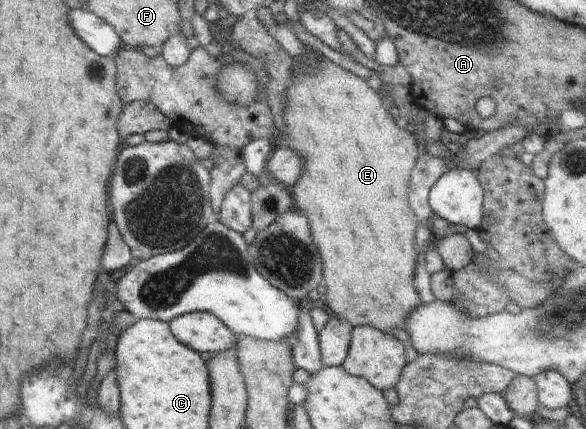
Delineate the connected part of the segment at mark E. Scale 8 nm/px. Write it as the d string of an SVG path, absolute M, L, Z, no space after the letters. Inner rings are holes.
M299 43L300 46L302 46L303 51L301 52L300 56L298 56L296 62L293 64L293 67L291 68L291 77L289 80L289 87L287 90L287 103L285 106L284 111L284 120L286 123L285 128L285 142L284 140L281 141L283 145L286 147L290 147L292 150L295 150L303 160L303 169L300 173L300 176L297 178L296 184L290 188L291 196L293 197L294 202L294 208L298 209L300 212L304 213L308 218L309 221L312 224L312 228L310 228L310 232L312 232L312 240L314 241L314 244L318 247L318 252L320 253L320 256L322 256L322 266L324 266L324 280L322 282L326 282L326 288L327 292L325 294L327 305L330 307L330 310L334 312L334 314L337 314L338 317L341 319L347 320L353 327L358 325L368 325L374 328L377 328L378 330L381 330L382 332L385 332L388 335L392 335L391 332L389 333L388 330L390 328L394 327L401 327L405 329L405 320L406 316L408 316L408 313L411 313L410 310L414 310L418 304L420 304L420 298L418 298L418 294L416 294L416 290L414 290L414 282L412 282L412 274L414 274L414 268L416 268L416 258L417 258L417 252L414 249L414 237L416 234L416 217L413 213L413 210L410 208L409 205L409 184L411 179L411 170L413 169L413 166L416 164L419 152L421 149L423 149L420 145L416 143L416 139L414 139L415 135L411 129L406 125L401 125L400 123L397 123L396 120L394 120L394 116L390 114L389 109L387 108L386 104L383 103L383 100L381 99L381 96L376 92L375 90L372 90L370 88L370 85L367 83L366 78L358 77L357 75L354 75L350 70L346 69L345 67L342 67L333 61L330 61L330 59L326 57L319 56L312 56L310 57L310 53L312 51L310 46L305 46L303 43Z

